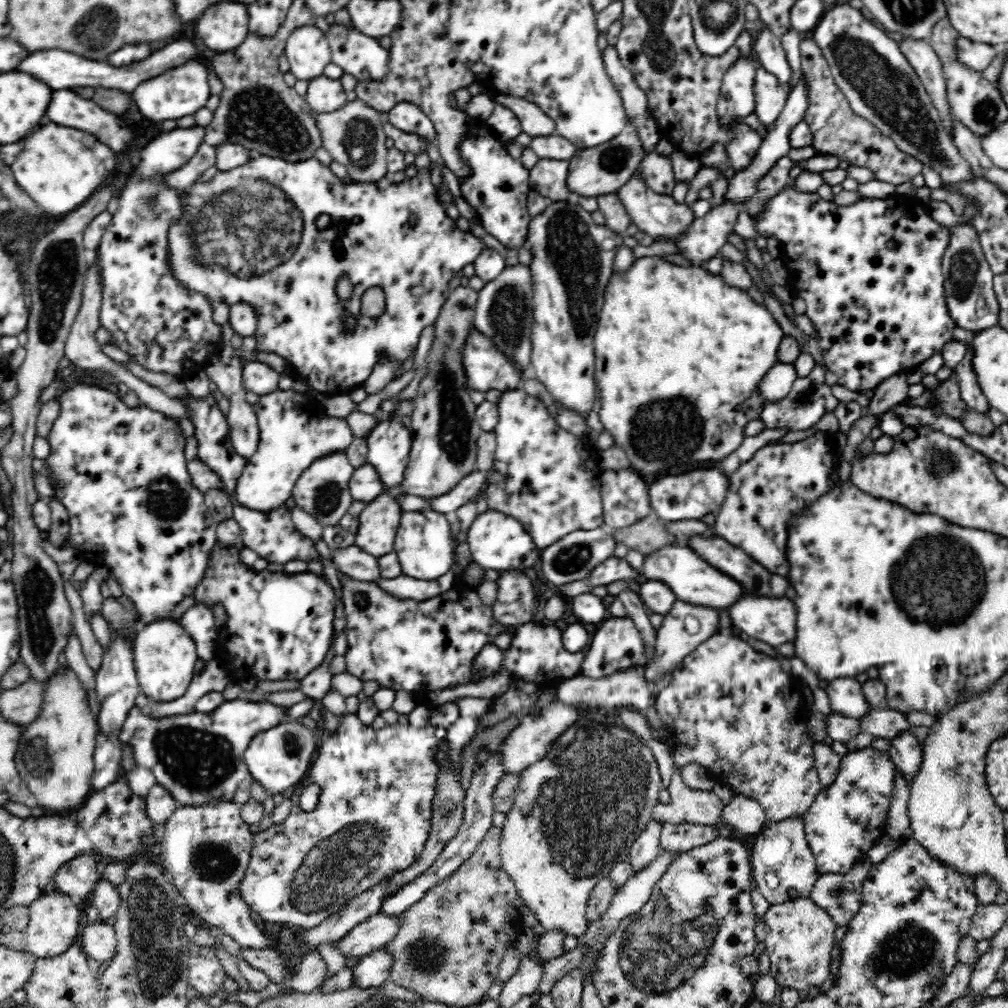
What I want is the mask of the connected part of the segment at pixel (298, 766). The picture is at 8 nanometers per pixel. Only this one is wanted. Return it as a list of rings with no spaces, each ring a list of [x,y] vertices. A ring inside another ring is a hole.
[[[285,722],[268,731],[258,732],[248,744],[243,757],[253,780],[262,784],[268,793],[273,796],[284,792],[289,794],[308,772],[308,768],[311,766],[310,760],[318,745],[313,730],[308,730],[303,724]]]

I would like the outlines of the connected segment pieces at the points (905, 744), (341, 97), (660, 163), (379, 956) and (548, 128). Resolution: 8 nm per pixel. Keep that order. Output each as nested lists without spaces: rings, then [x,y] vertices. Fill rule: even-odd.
[[[911,730],[900,733],[891,739],[888,753],[891,760],[895,762],[897,773],[900,773],[903,780],[907,781],[909,788],[912,788],[912,782],[914,782],[914,778],[916,778],[915,776],[923,763],[921,748],[922,744]]]
[[[323,74],[309,81],[304,99],[316,113],[334,112],[348,102],[341,80]]]
[[[654,150],[646,154],[641,160],[642,177],[646,185],[654,193],[672,196],[671,188],[674,186],[673,167],[668,155],[660,155]]]
[[[376,949],[360,957],[352,968],[352,987],[369,989],[380,987],[389,979],[392,957],[384,949]]]
[[[489,87],[484,92],[490,93],[495,103],[499,102],[512,110],[521,122],[523,132],[531,137],[555,134],[555,120],[552,120],[537,104],[524,98],[498,94]]]

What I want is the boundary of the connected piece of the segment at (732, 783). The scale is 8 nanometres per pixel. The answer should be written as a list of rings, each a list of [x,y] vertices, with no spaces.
[[[716,633],[708,640],[704,640],[691,654],[688,654],[684,661],[676,667],[672,673],[672,682],[662,690],[655,693],[654,707],[666,723],[667,733],[665,741],[671,748],[671,756],[675,762],[676,768],[686,766],[686,764],[696,763],[708,770],[708,773],[718,783],[728,785],[735,795],[743,795],[751,800],[754,800],[764,808],[766,818],[772,823],[786,820],[787,818],[803,816],[812,802],[824,790],[824,786],[820,783],[818,773],[815,767],[815,758],[813,755],[813,746],[815,740],[807,730],[807,709],[804,702],[804,695],[799,688],[800,681],[790,673],[784,672],[782,664],[772,656],[766,656],[762,652],[757,652],[751,644],[738,637],[724,636],[722,633]]]

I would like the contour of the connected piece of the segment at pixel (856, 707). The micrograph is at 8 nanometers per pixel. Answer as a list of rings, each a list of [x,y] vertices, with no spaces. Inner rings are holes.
[[[854,677],[836,678],[830,681],[825,691],[833,713],[861,721],[872,710],[864,697],[860,682]]]

